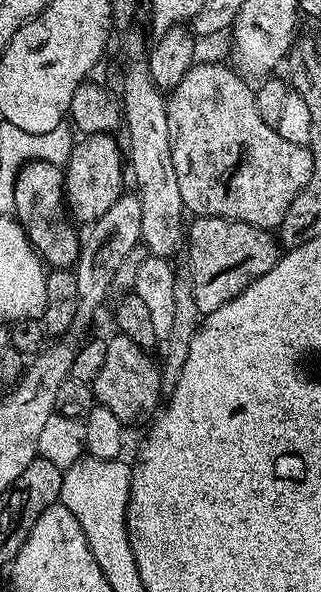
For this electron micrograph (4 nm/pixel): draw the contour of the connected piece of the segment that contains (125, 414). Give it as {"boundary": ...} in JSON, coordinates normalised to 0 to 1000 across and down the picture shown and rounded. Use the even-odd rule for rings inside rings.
{"boundary":[[[352,564],[336,569],[336,578],[321,618],[283,650],[290,674],[312,688],[346,693],[346,699],[371,706],[380,720],[439,715],[449,718],[486,704],[508,676],[492,610],[477,610],[464,603],[474,600],[455,590],[421,584],[421,578],[408,578],[408,571],[393,568]]]}

